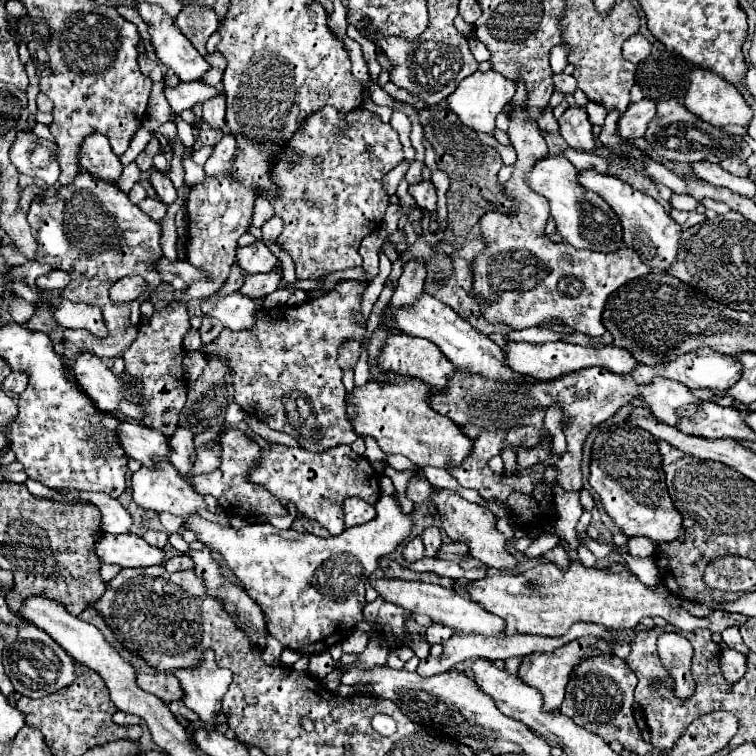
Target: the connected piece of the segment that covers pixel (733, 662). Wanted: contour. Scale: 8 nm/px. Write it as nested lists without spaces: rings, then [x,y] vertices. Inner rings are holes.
[[[724,646],[720,654],[720,670],[728,682],[738,682],[746,672],[746,656],[734,648]]]

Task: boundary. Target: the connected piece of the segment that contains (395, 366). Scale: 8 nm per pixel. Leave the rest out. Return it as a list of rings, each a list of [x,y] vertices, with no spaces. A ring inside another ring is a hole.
[[[392,334],[386,340],[386,348],[382,348],[382,354],[378,358],[378,364],[382,366],[382,370],[392,370],[396,374],[422,380],[424,384],[428,384],[432,388],[436,386],[438,390],[444,390],[446,388],[448,376],[454,374],[454,370],[456,370],[454,364],[450,364],[450,360],[446,360],[446,356],[442,354],[440,348],[436,348],[428,340],[406,336],[406,334]]]

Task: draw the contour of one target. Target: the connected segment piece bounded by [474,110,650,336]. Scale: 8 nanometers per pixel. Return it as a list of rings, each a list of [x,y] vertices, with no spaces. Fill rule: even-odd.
[[[522,110],[514,112],[508,136],[518,154],[514,174],[506,184],[506,196],[514,200],[516,216],[506,218],[502,212],[486,212],[480,218],[482,236],[488,242],[488,248],[474,260],[474,292],[480,298],[480,312],[486,322],[504,324],[512,330],[558,320],[576,332],[602,336],[606,332],[602,312],[608,296],[622,284],[646,276],[650,266],[630,248],[622,248],[614,254],[600,254],[570,248],[566,242],[552,242],[544,234],[544,226],[550,218],[550,204],[526,184],[526,172],[534,168],[540,156],[548,156],[546,140],[538,124],[528,122]]]

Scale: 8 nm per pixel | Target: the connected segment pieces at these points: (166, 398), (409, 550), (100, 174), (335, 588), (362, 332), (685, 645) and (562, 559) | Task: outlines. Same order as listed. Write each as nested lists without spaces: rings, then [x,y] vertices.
[[[176,298],[166,308],[156,310],[148,322],[140,324],[138,338],[124,352],[126,372],[140,386],[140,394],[144,396],[144,402],[142,402],[142,408],[146,412],[144,424],[160,430],[166,436],[174,434],[178,426],[178,416],[186,402],[186,382],[184,382],[184,370],[182,370],[182,358],[186,352],[182,346],[182,338],[190,330],[188,320],[190,316],[186,312],[186,302],[182,298]]]
[[[414,538],[404,548],[404,560],[406,562],[416,562],[420,558],[424,558],[424,544],[422,544],[420,538]]]
[[[92,134],[84,140],[80,168],[90,172],[96,180],[106,180],[110,184],[116,184],[118,176],[122,176],[120,158],[114,156],[106,136],[102,134]]]
[[[380,496],[376,502],[376,518],[356,526],[346,528],[340,536],[330,536],[328,540],[314,534],[300,534],[296,530],[278,530],[272,524],[248,524],[244,528],[230,528],[208,522],[200,516],[184,520],[184,526],[198,534],[198,540],[212,550],[222,552],[226,564],[244,582],[250,598],[254,598],[268,622],[268,632],[284,644],[284,648],[296,650],[302,656],[314,656],[326,652],[330,646],[340,644],[348,632],[362,622],[362,610],[366,606],[364,588],[368,576],[378,570],[378,558],[390,554],[400,542],[404,542],[412,532],[412,514],[404,514],[396,496]]]
[[[346,280],[336,284],[336,288],[330,290],[328,294],[314,300],[306,300],[300,306],[272,308],[272,310],[264,308],[258,316],[256,328],[242,332],[224,328],[212,344],[204,346],[204,354],[216,352],[230,362],[232,370],[236,372],[236,380],[234,380],[236,404],[242,406],[246,414],[256,416],[272,430],[280,430],[294,436],[300,442],[300,446],[310,452],[322,452],[338,444],[352,444],[358,438],[358,434],[352,432],[352,426],[346,420],[346,390],[342,384],[342,370],[338,368],[336,358],[338,358],[338,348],[346,340],[354,340],[354,338],[362,340],[366,336],[366,318],[362,314],[360,320],[350,314],[342,314],[340,310],[362,310],[362,296],[366,288],[368,288],[366,282]]]
[[[666,632],[666,634],[660,634],[658,638],[658,652],[660,652],[662,664],[668,668],[670,676],[674,676],[676,680],[674,694],[678,698],[692,696],[696,688],[692,672],[690,672],[690,664],[694,656],[692,644],[676,632]]]
[[[558,542],[556,548],[552,548],[550,552],[546,552],[544,558],[546,558],[548,562],[554,562],[554,564],[560,566],[560,568],[568,568],[568,564],[570,564],[570,562],[566,560],[566,550],[562,548],[562,542]]]

